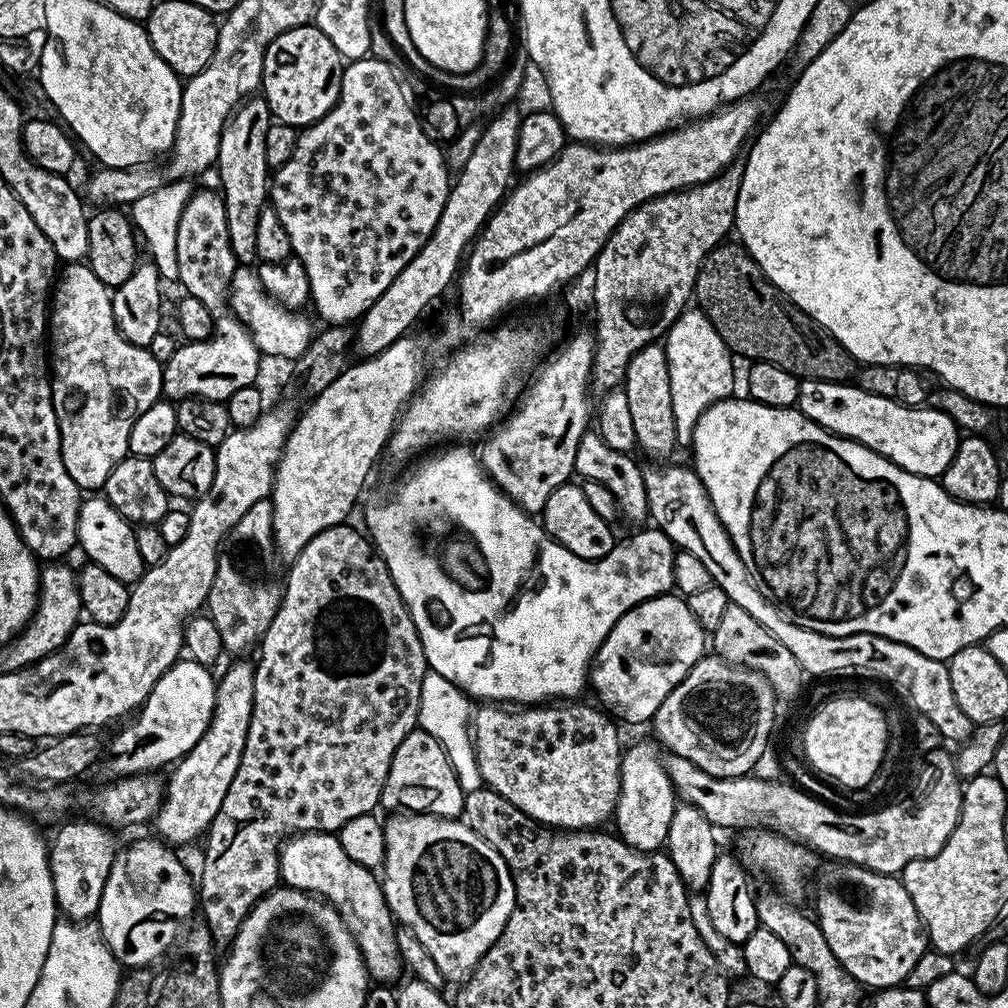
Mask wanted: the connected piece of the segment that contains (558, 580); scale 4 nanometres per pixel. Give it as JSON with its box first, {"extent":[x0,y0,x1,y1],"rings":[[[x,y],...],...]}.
{"extent":[364,446,677,706],"rings":[[[448,446],[437,456],[425,455],[411,465],[412,469],[401,478],[397,484],[389,488],[376,488],[367,493],[364,504],[364,524],[366,535],[376,549],[376,555],[384,559],[388,567],[390,578],[394,586],[398,586],[398,594],[402,602],[408,607],[410,618],[414,618],[414,626],[420,635],[422,650],[428,659],[429,669],[442,678],[450,678],[454,686],[461,688],[467,696],[476,702],[499,702],[504,706],[539,706],[545,702],[555,701],[557,698],[576,698],[590,680],[592,661],[596,658],[596,651],[602,642],[614,630],[618,618],[624,612],[639,606],[643,600],[653,600],[655,596],[662,596],[673,591],[674,585],[674,558],[677,549],[672,540],[655,526],[644,526],[628,541],[618,542],[610,550],[608,556],[597,560],[578,558],[578,554],[570,554],[566,546],[552,539],[544,530],[543,523],[536,524],[529,513],[523,512],[505,492],[501,492],[485,474],[475,451],[471,452],[468,446]]]}

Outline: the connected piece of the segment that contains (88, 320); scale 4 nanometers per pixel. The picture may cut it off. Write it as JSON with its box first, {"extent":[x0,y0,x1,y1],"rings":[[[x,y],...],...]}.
{"extent":[46,262,163,490],"rings":[[[84,262],[63,265],[50,296],[50,319],[46,332],[50,337],[52,401],[54,414],[58,418],[66,474],[70,474],[70,478],[74,478],[82,490],[103,489],[106,478],[110,478],[110,470],[114,470],[114,466],[118,466],[118,462],[129,455],[130,426],[134,426],[139,416],[161,399],[163,367],[147,348],[126,342],[114,322],[112,292],[102,282],[98,282],[98,274],[94,274],[94,270],[90,270]]]}

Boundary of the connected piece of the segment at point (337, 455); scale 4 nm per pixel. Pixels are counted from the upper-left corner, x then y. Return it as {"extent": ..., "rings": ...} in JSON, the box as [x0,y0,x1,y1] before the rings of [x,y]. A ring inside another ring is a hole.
{"extent":[271,334,428,562],"rings":[[[416,334],[398,338],[386,350],[377,356],[360,358],[349,363],[326,390],[311,397],[308,409],[299,413],[292,425],[292,433],[280,453],[280,463],[276,466],[276,480],[272,483],[271,502],[274,510],[274,542],[276,554],[281,561],[290,562],[306,550],[306,542],[310,538],[318,538],[322,530],[330,530],[330,526],[338,526],[349,519],[352,507],[361,499],[365,491],[364,483],[376,464],[376,459],[387,449],[388,439],[396,428],[396,421],[401,412],[407,408],[412,397],[420,391],[428,368],[428,352]]]}

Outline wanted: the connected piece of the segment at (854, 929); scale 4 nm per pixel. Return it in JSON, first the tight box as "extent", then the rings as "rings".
{"extent":[814,862,926,990],"rings":[[[828,862],[825,865],[825,868],[823,865],[814,876],[814,919],[820,925],[826,942],[830,942],[834,958],[838,958],[838,962],[854,977],[857,984],[865,989],[879,990],[903,985],[910,970],[914,970],[914,962],[918,962],[918,958],[922,958],[926,950],[924,923],[920,921],[918,910],[906,890],[903,879],[896,874],[871,872],[869,868],[859,868],[857,864]]]}

